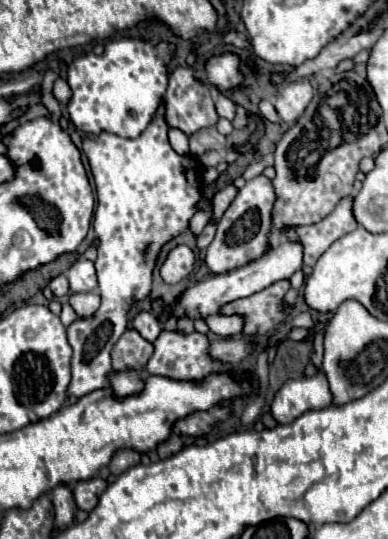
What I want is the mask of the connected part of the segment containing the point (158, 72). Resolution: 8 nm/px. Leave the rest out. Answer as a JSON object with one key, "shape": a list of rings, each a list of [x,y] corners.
{"shape":[[[138,38],[110,40],[102,56],[82,56],[68,68],[72,100],[68,112],[78,130],[86,134],[112,132],[124,138],[136,138],[154,118],[156,108],[168,86],[166,64],[174,48],[166,42],[152,46]]]}

